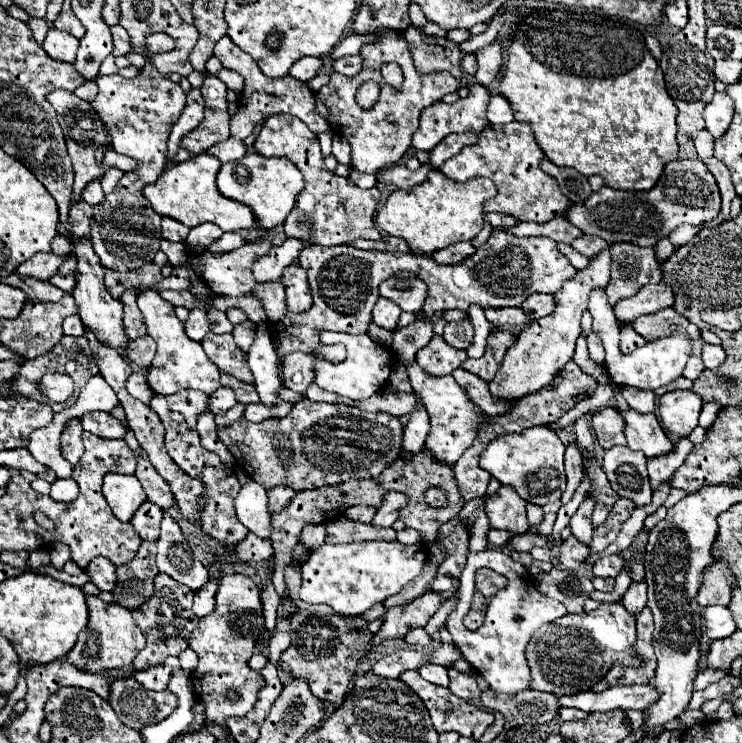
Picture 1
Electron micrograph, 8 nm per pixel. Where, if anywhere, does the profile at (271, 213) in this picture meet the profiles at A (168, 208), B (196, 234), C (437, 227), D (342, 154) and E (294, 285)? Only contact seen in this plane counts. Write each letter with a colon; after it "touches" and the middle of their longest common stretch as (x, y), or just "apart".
A: touches (234, 199)
B: apart
C: apart
D: apart
E: apart

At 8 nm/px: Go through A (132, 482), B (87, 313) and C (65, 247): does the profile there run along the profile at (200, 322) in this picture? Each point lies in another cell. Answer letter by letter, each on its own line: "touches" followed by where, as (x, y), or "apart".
A: apart
B: apart
C: apart

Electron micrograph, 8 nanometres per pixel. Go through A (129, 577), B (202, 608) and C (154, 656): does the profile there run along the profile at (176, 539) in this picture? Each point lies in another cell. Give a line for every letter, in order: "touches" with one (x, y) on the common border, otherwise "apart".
A: touches (156, 556)
B: touches (201, 587)
C: touches (177, 582)

